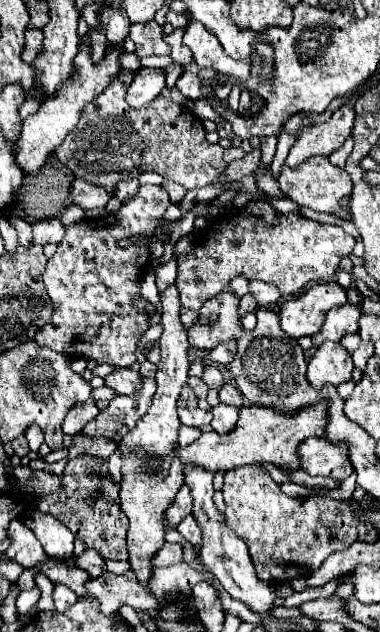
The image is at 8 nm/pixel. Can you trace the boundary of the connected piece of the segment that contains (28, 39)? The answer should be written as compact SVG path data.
M28 29L24 33L24 49L22 49L22 61L24 63L32 63L32 57L36 57L36 53L40 51L42 39L44 39L44 35L40 29Z

